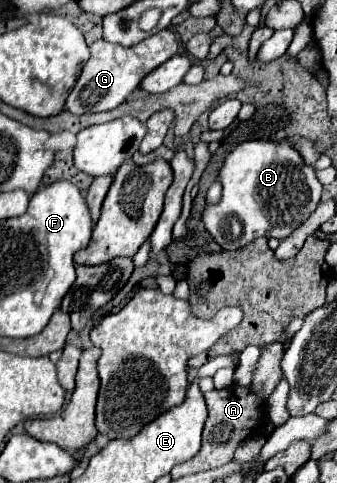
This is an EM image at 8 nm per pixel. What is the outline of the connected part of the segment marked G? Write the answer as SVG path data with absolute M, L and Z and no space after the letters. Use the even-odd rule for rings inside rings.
M171 27L155 33L149 39L143 39L131 49L125 49L121 45L103 39L95 41L91 45L91 59L85 63L79 83L75 83L73 91L67 97L67 111L73 115L85 115L85 113L101 113L115 109L125 101L125 97L131 91L139 87L141 79L147 73L151 73L155 67L177 55L177 51L179 51L179 43L175 41L175 33Z

